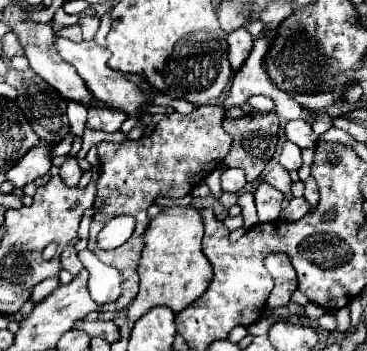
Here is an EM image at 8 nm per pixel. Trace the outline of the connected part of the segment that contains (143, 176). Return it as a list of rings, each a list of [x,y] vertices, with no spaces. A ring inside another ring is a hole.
[[[199,106],[191,114],[183,116],[171,112],[161,122],[157,122],[155,130],[141,140],[123,140],[123,142],[99,142],[99,158],[101,158],[101,176],[97,180],[97,198],[95,198],[95,216],[89,234],[89,250],[93,250],[105,264],[117,268],[123,278],[123,292],[117,302],[111,304],[111,310],[125,310],[137,296],[139,276],[137,276],[137,258],[141,256],[143,232],[149,224],[147,208],[153,204],[157,196],[165,198],[183,198],[189,194],[203,178],[207,178],[217,162],[221,164],[231,148],[231,138],[225,134],[221,122],[225,118],[225,110],[221,106]],[[131,214],[137,218],[137,228],[133,236],[115,250],[99,250],[97,234],[101,228],[115,216]]]

